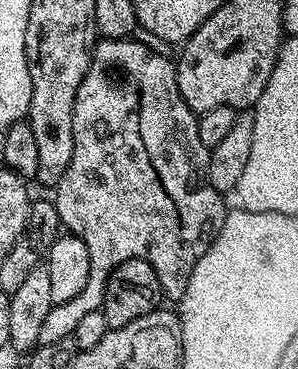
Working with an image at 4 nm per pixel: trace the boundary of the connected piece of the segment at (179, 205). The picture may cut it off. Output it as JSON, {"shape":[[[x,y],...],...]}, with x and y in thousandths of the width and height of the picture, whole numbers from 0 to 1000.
{"shape":[[[366,106],[332,108],[332,122],[326,125],[319,119],[312,125],[302,149],[302,187],[282,203],[282,214],[255,247],[255,279],[242,301],[242,366],[248,369],[242,431],[228,442],[215,474],[201,482],[188,509],[178,515],[178,523],[185,523],[174,526],[174,542],[195,575],[198,602],[205,602],[218,618],[225,610],[225,615],[235,618],[225,623],[232,623],[245,640],[265,642],[282,659],[282,669],[295,669],[295,767],[282,767],[282,780],[268,786],[268,799],[228,810],[228,821],[185,824],[171,832],[161,843],[161,856],[148,864],[148,886],[134,886],[128,935],[201,930],[201,919],[245,913],[258,881],[282,867],[282,854],[295,854],[302,846],[342,835],[349,778],[362,767],[376,734],[389,724],[403,724],[403,713],[416,713],[446,696],[456,702],[483,702],[517,726],[544,770],[547,797],[554,797],[567,813],[574,805],[584,821],[607,818],[617,789],[631,778],[631,756],[644,745],[644,724],[658,724],[671,691],[685,691],[685,680],[698,680],[698,669],[725,648],[732,621],[752,604],[765,575],[765,556],[745,547],[755,545],[748,526],[732,523],[711,507],[711,496],[691,472],[691,447],[705,436],[705,417],[685,398],[685,388],[671,388],[661,314],[638,298],[631,279],[617,279],[617,268],[604,257],[597,190],[587,168],[574,163],[567,152],[530,146],[523,138],[503,133],[487,108],[450,108],[453,106],[413,106],[406,111],[376,111]]]}

